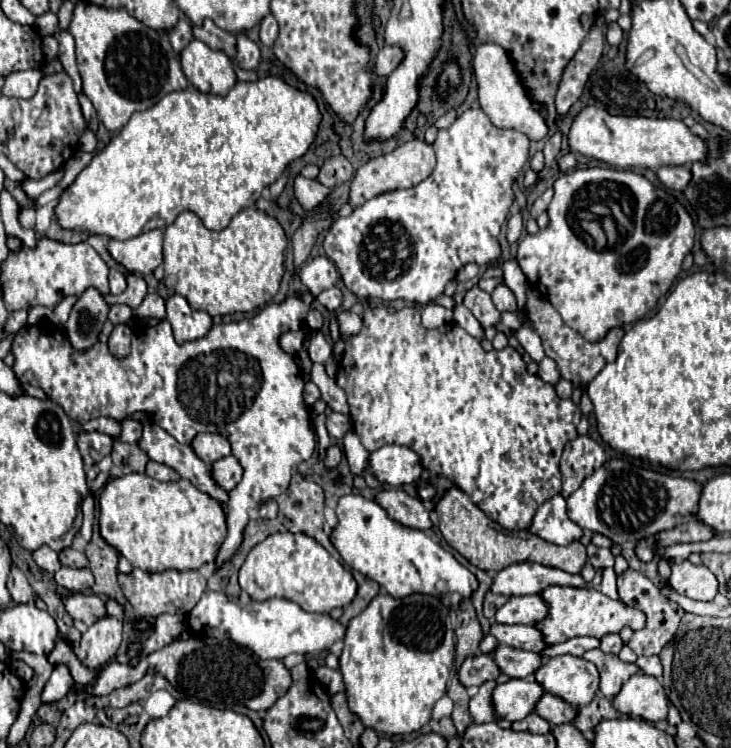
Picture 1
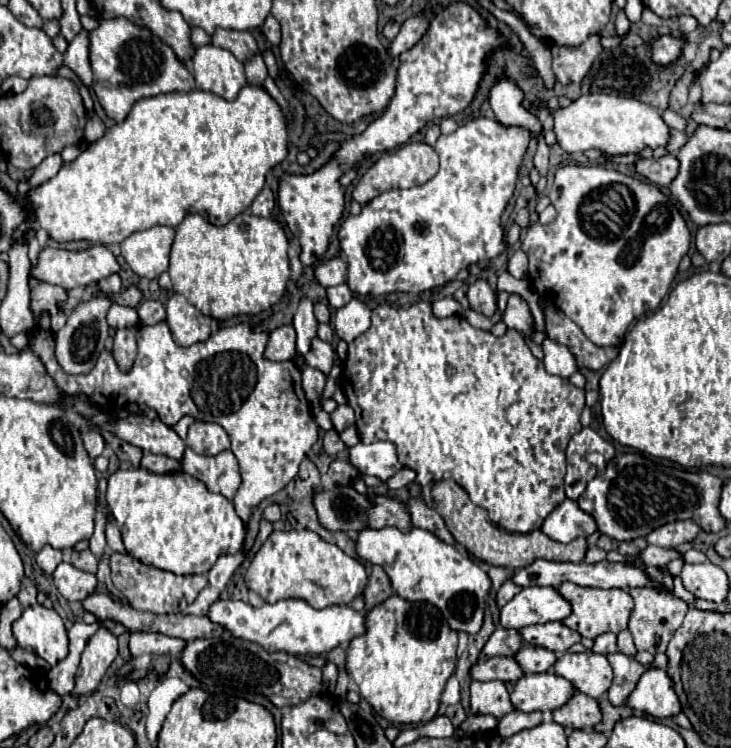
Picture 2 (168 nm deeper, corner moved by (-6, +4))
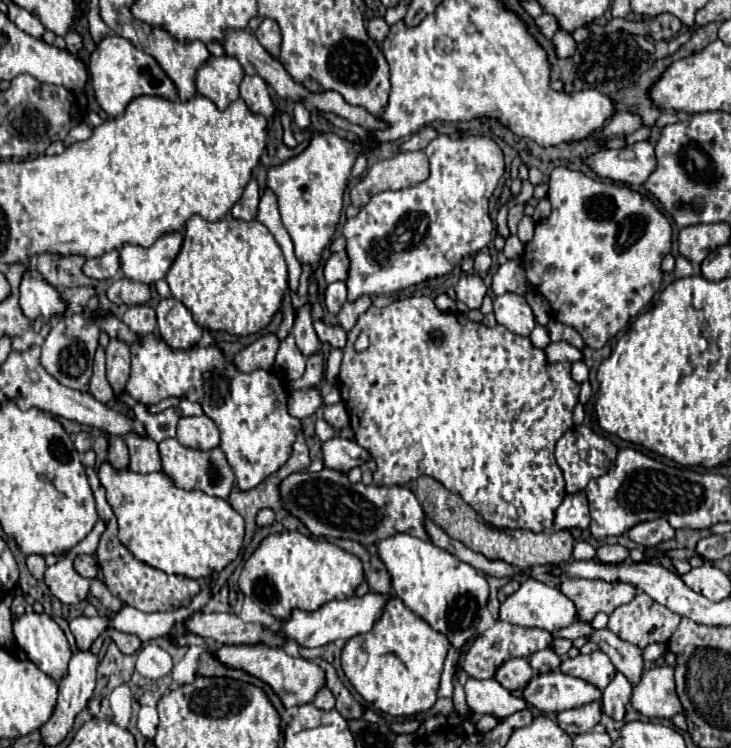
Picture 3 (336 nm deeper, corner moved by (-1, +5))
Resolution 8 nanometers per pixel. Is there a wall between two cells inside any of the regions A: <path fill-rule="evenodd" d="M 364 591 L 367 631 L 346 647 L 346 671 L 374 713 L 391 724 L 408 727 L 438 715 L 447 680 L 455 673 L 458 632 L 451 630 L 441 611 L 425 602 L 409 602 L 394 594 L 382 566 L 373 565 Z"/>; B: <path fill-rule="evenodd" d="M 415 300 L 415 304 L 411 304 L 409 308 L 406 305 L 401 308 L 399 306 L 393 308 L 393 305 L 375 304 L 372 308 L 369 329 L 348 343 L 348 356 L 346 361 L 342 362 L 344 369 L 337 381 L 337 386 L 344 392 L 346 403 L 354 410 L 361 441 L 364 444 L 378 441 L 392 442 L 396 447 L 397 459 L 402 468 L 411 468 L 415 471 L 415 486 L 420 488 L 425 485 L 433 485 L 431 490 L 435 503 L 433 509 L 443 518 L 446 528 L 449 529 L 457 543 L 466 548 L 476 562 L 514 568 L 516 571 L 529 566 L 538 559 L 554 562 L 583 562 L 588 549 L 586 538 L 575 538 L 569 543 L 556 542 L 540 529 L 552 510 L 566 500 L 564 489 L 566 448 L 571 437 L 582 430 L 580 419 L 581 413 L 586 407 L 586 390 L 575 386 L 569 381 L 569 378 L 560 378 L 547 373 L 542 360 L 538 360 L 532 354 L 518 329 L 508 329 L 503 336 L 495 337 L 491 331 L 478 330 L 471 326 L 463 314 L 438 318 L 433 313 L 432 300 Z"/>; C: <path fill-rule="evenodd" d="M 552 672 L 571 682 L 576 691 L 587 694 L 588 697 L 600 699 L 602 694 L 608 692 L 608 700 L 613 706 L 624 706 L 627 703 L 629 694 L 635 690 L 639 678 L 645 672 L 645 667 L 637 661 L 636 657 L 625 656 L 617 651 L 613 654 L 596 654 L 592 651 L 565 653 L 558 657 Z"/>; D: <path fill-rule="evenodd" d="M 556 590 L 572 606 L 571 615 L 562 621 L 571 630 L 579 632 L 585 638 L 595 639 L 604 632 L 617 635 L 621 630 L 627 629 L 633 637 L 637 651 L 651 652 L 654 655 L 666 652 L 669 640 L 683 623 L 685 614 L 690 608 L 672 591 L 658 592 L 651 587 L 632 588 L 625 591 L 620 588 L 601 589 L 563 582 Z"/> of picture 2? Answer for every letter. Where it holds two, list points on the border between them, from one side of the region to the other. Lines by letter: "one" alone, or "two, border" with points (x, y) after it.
A: two, border (393, 593), (379, 603), (365, 612)
B: two, border (431, 484), (440, 479), (456, 481), (492, 521), (508, 531), (539, 530)
C: two, border (606, 655), (605, 657), (613, 673), (608, 691)
D: two, border (628, 591), (632, 597), (633, 606), (627, 620), (627, 628)

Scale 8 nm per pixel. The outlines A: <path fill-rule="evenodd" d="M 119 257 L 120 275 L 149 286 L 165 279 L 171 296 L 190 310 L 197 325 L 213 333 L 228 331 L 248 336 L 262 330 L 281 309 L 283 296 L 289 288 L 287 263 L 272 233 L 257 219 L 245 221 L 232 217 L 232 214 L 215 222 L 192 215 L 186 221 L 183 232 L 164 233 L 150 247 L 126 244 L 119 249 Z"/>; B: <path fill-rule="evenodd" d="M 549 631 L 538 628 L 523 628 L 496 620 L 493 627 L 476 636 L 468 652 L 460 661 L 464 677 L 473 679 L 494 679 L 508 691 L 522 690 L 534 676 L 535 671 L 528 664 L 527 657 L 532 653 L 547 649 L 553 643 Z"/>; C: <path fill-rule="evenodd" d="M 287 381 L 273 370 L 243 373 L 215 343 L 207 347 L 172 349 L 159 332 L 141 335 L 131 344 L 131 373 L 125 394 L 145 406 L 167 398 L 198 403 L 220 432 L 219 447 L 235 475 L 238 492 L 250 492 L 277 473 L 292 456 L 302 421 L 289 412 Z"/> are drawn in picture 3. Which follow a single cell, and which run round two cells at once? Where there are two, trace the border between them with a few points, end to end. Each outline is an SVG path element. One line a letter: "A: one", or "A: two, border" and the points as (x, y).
A: two, border (183, 232), (181, 246), (164, 275), (165, 278)
B: two, border (526, 658), (521, 656), (508, 658), (494, 670), (493, 677)
C: one

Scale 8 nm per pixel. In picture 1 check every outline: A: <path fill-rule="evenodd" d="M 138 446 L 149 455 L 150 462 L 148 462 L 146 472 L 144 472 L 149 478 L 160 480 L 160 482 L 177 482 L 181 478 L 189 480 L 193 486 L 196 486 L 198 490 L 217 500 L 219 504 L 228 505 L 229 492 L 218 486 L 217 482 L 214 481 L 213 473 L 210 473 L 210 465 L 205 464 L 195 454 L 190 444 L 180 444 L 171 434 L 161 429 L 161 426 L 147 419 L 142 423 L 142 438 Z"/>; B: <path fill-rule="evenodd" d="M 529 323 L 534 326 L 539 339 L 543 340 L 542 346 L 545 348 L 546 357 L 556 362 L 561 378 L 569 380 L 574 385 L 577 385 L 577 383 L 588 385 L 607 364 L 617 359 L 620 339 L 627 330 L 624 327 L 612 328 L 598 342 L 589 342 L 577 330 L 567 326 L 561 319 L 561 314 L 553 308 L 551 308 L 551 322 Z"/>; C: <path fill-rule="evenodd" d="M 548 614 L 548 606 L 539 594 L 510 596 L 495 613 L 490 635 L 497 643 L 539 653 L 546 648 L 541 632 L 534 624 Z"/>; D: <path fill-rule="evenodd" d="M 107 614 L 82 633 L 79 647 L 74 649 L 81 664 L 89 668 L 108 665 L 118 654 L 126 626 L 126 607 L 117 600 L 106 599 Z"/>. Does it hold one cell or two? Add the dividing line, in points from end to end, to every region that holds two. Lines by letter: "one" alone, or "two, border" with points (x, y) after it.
A: two, border (150, 461), (154, 460), (168, 465), (181, 477)
B: one
C: two, border (494, 621), (514, 624), (533, 625)
D: one

